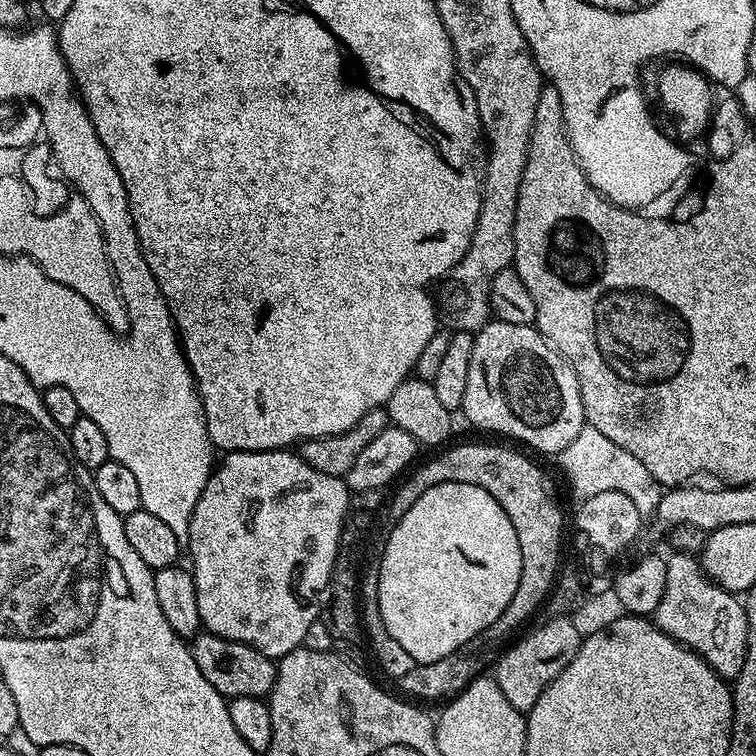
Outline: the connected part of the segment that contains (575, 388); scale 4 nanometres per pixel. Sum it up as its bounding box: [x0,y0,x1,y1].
[462,319,584,453]

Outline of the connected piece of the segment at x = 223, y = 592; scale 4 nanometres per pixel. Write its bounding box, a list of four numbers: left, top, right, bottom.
[186,450,350,658]

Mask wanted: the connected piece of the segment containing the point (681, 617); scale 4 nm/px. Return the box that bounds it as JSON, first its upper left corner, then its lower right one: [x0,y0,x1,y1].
[654,551,748,682]

